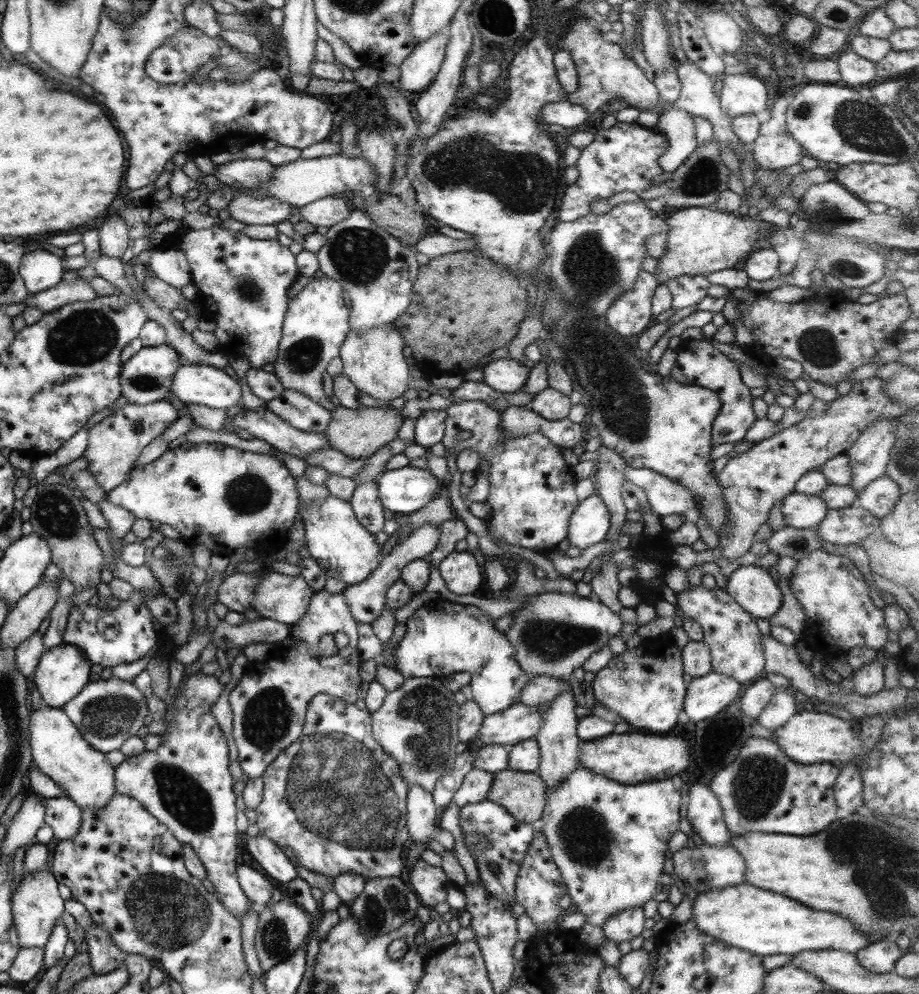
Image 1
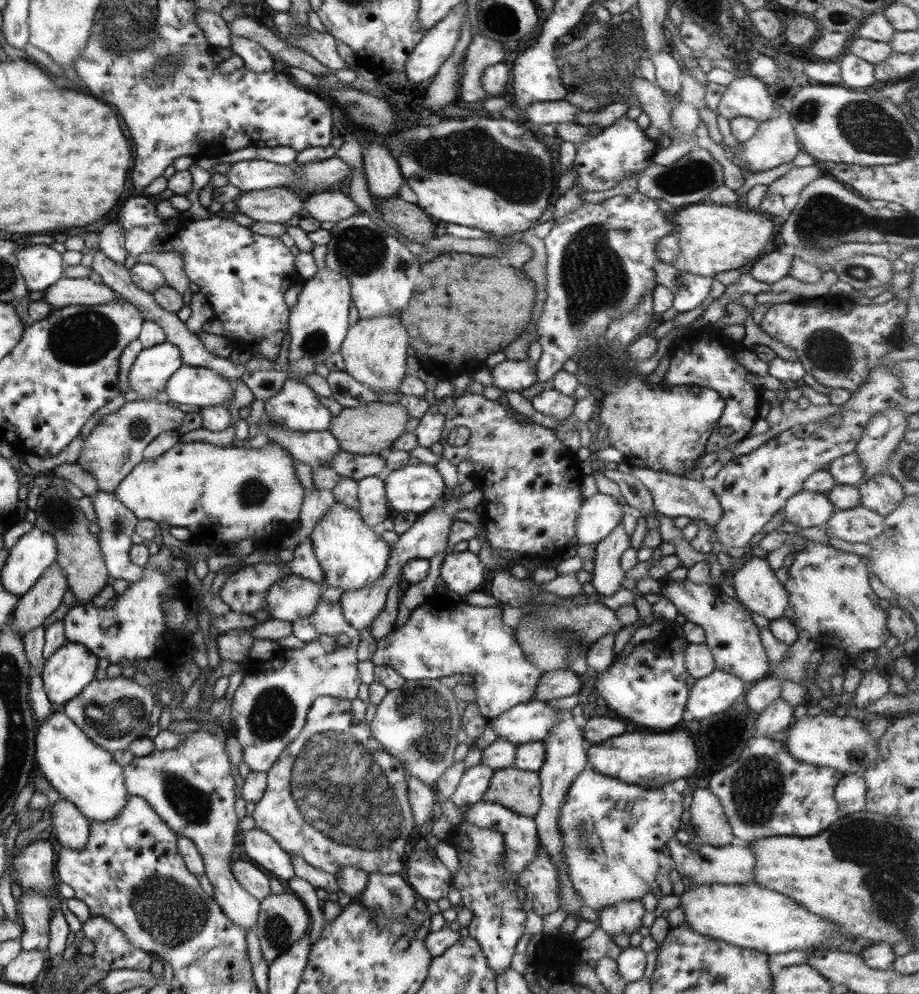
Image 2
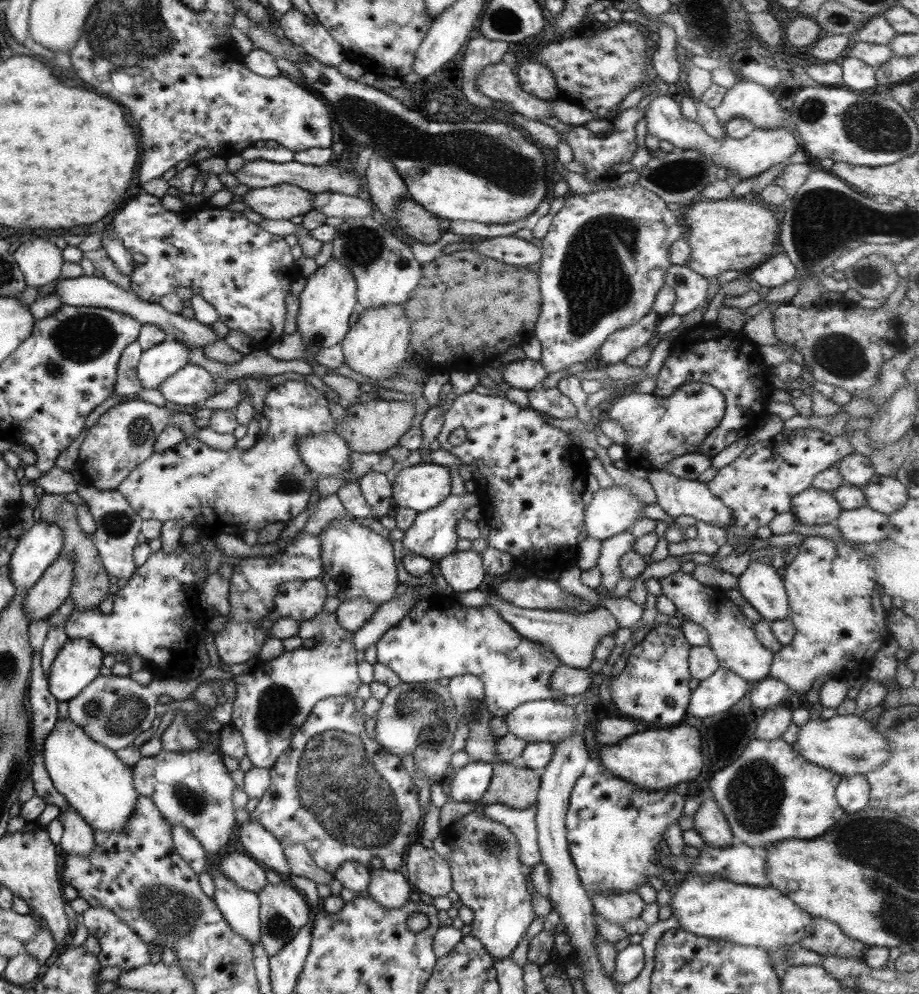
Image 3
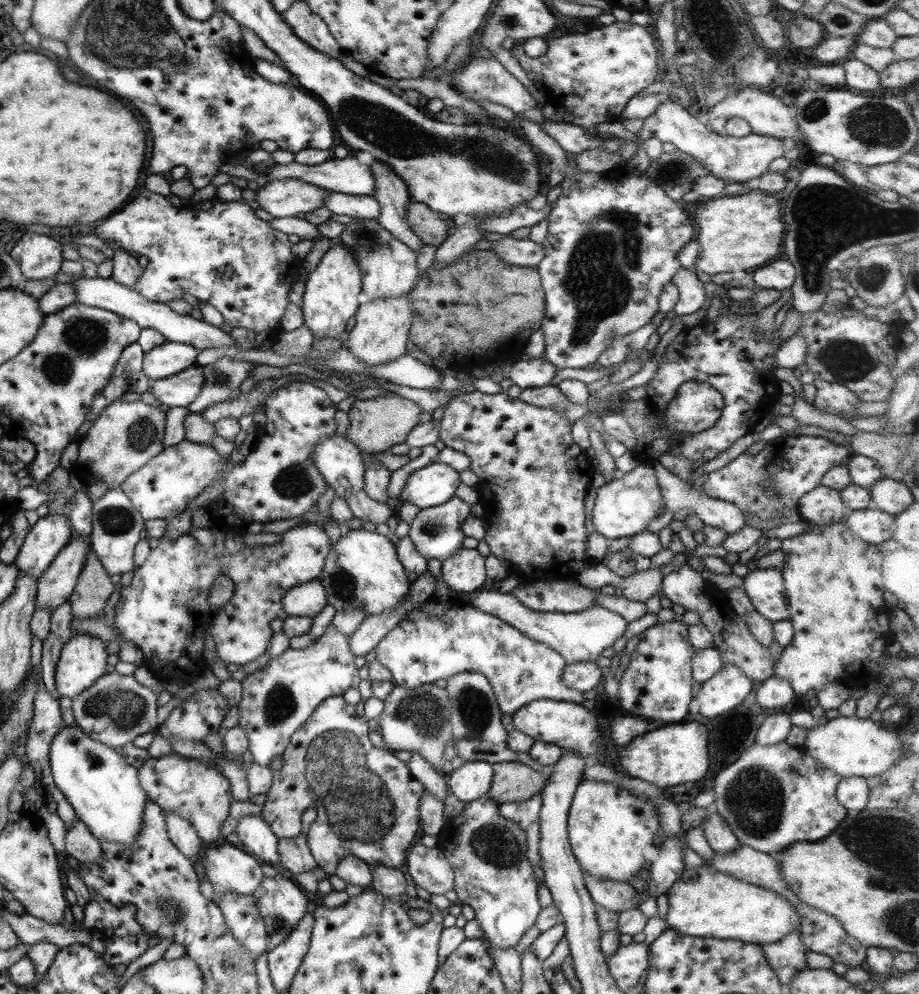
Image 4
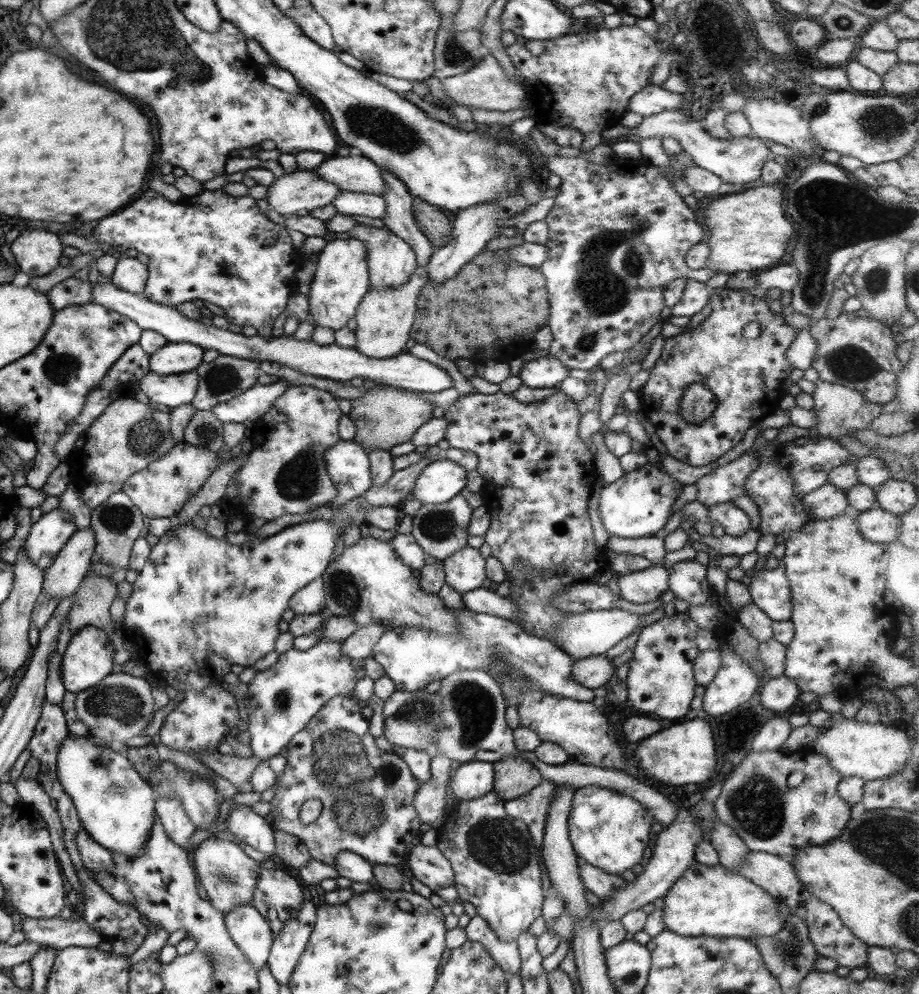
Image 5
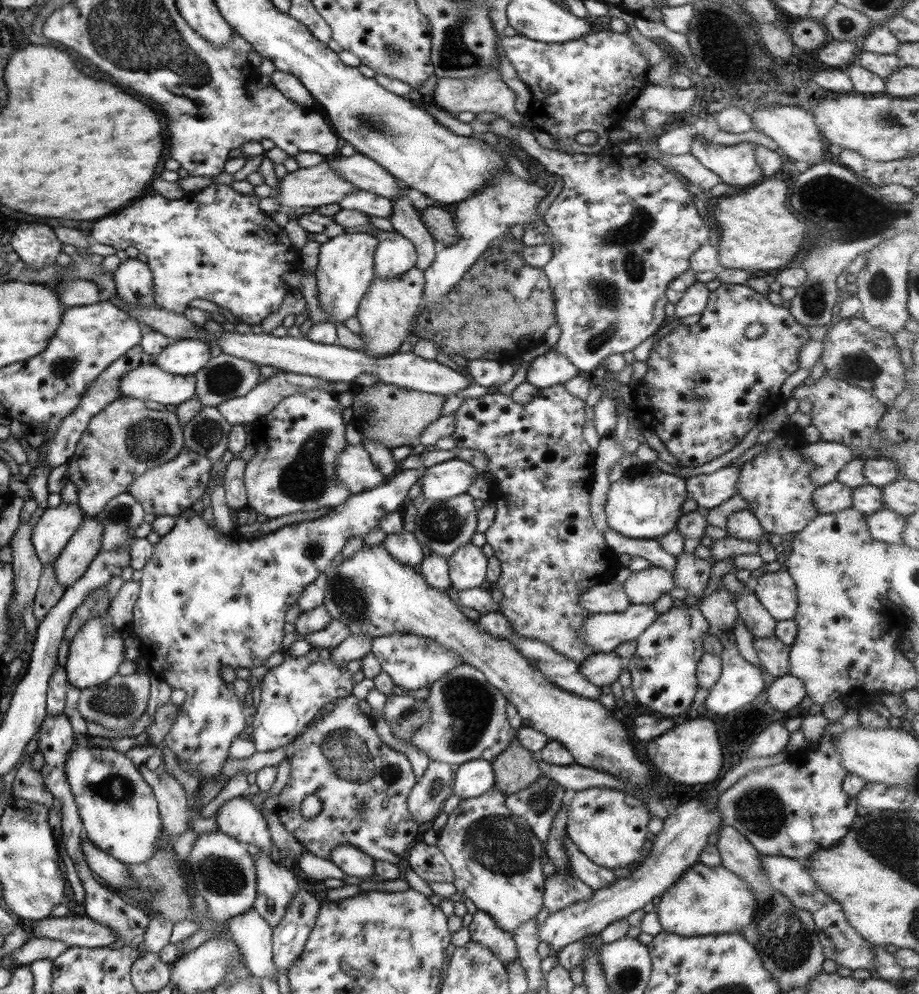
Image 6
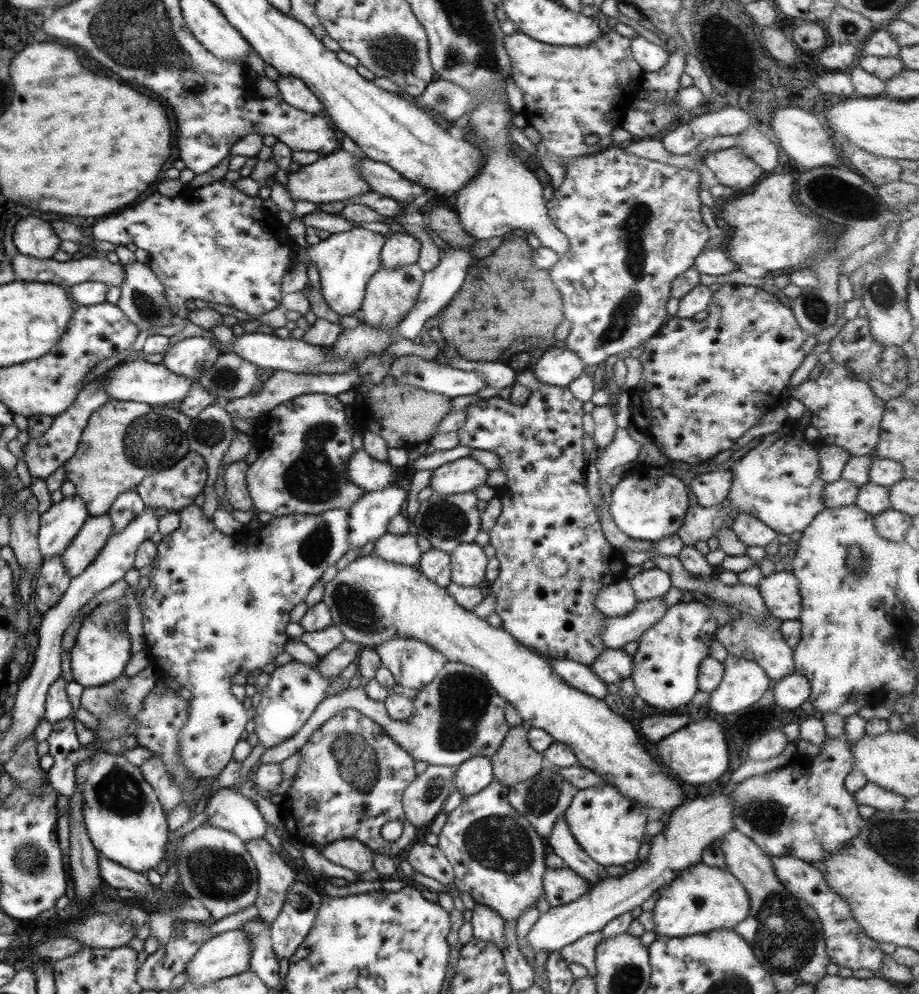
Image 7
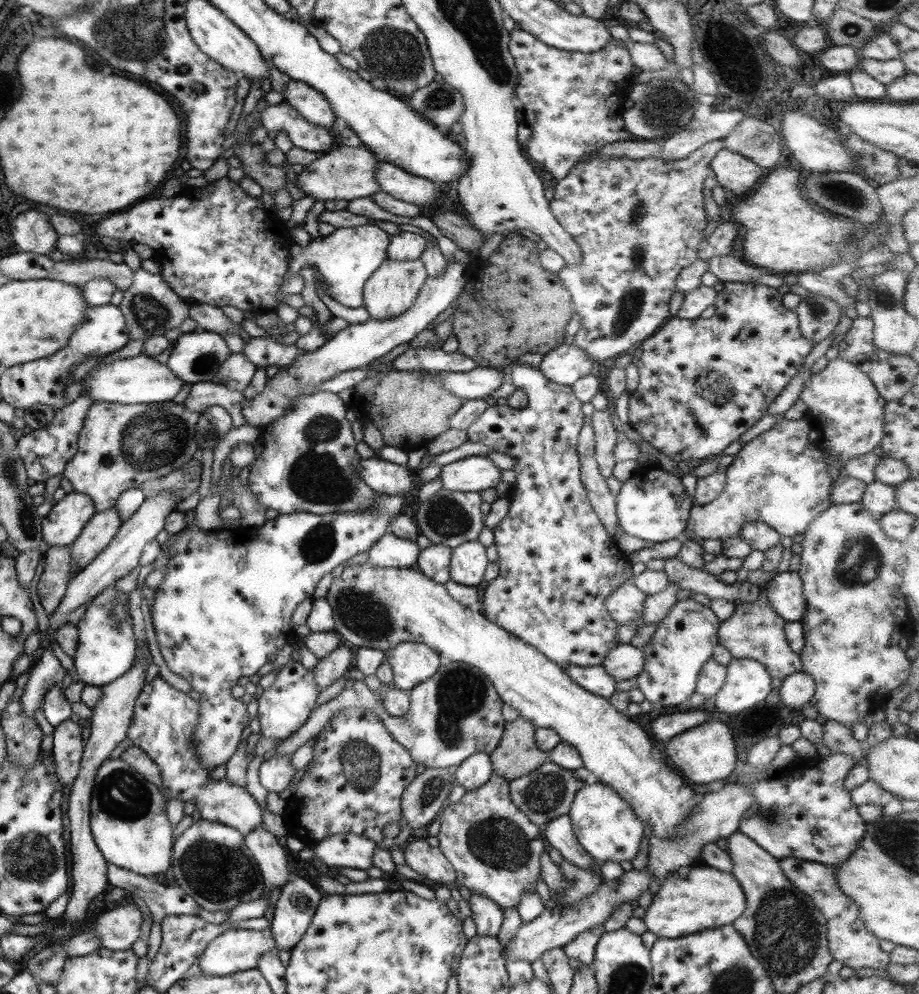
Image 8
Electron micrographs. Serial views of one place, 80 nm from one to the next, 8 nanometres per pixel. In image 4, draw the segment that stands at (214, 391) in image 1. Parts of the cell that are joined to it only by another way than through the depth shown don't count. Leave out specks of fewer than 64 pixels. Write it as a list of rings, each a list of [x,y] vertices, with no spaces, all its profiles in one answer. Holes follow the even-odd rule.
[[[198,365],[189,366],[182,372],[151,382],[147,389],[155,400],[169,408],[187,407],[199,397],[203,387],[203,372]]]

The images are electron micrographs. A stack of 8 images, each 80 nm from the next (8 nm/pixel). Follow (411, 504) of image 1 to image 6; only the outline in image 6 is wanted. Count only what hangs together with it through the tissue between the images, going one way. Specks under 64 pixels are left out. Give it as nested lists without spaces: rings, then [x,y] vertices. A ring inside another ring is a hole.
[[[453,457],[431,465],[420,476],[421,494],[425,500],[443,501],[467,492],[476,470]]]

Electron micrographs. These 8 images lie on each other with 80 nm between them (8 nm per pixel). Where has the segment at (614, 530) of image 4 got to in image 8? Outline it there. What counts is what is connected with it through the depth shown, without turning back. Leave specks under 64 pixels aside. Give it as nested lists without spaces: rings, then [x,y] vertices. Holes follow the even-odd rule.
[[[639,468],[620,486],[614,497],[615,512],[620,529],[625,534],[641,538],[649,544],[681,538],[692,504],[680,477],[661,468]]]

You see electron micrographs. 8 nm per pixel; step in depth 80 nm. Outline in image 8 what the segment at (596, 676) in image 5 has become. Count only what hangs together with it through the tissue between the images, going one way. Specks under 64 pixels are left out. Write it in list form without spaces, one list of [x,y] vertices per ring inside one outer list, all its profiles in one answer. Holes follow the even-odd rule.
[[[617,644],[601,661],[603,670],[615,682],[619,680],[634,679],[640,668],[643,666],[644,658],[640,648],[627,644]]]

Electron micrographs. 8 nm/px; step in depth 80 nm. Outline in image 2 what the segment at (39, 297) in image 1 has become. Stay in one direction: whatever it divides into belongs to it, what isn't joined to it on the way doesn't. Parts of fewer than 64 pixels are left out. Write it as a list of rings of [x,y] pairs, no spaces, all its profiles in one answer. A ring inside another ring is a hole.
[[[61,277],[43,291],[41,299],[51,310],[67,305],[94,305],[110,300],[126,301],[102,282],[95,283],[89,277]]]

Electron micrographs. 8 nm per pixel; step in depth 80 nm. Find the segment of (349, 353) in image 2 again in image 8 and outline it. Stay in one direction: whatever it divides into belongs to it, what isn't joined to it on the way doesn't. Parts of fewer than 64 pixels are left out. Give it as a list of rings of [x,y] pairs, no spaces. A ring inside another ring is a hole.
[[[386,258],[363,285],[362,306],[366,308],[368,318],[383,320],[403,314],[414,303],[420,284],[423,284],[427,277],[423,263],[419,259],[397,262]]]

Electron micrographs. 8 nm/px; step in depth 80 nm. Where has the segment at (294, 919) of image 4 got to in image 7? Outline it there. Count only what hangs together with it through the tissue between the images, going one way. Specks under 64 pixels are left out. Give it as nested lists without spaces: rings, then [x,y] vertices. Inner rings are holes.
[[[264,839],[249,841],[244,846],[257,870],[258,894],[253,906],[257,909],[257,917],[270,924],[277,919],[295,874],[288,868],[286,858],[275,853]]]

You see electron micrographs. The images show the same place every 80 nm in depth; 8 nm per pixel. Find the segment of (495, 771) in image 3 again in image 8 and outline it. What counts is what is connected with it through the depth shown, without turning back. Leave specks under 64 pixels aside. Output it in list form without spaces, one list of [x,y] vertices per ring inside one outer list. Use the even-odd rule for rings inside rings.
[[[522,716],[506,722],[502,739],[489,755],[492,774],[515,780],[548,760],[548,753],[537,748],[533,733],[534,726]]]

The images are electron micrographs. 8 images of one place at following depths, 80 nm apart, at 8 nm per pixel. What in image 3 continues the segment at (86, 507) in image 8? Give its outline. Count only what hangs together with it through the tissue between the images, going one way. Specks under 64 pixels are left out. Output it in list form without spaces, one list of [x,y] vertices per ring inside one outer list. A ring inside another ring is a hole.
[[[32,522],[16,540],[6,567],[16,590],[27,590],[41,578],[43,571],[60,556],[61,530],[57,524]]]

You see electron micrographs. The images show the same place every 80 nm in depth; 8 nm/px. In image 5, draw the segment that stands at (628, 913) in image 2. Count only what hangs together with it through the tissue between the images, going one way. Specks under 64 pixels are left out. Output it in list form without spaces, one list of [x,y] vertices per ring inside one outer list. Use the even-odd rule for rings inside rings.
[[[575,857],[575,860],[577,860],[577,872],[579,878],[581,878],[581,884],[601,901],[607,901],[611,898],[611,893],[615,893],[616,888],[623,888],[623,885],[626,885],[617,876],[603,873],[603,871],[585,863],[585,861],[581,861],[577,857]]]

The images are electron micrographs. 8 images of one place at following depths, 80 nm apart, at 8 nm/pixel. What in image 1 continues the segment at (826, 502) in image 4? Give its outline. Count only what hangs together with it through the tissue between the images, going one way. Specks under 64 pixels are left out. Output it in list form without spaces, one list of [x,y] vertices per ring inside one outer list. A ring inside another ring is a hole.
[[[802,493],[787,494],[782,499],[781,514],[785,527],[806,529],[814,527],[826,515],[828,509],[820,497]]]

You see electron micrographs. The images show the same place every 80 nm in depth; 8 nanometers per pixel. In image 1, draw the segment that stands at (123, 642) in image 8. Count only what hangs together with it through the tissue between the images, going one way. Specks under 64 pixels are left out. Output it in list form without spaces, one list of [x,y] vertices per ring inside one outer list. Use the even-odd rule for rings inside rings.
[[[67,644],[55,645],[41,653],[29,681],[36,688],[45,706],[61,709],[89,682],[90,666],[90,662],[77,647]]]

